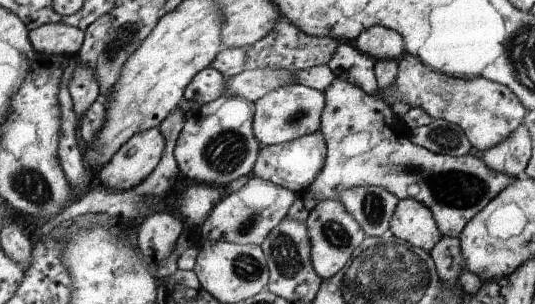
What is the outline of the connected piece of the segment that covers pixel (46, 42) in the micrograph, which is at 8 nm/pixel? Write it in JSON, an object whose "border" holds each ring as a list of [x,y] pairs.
{"border":[[[63,23],[46,24],[30,32],[30,41],[37,52],[65,58],[78,57],[85,37],[80,27]]]}

